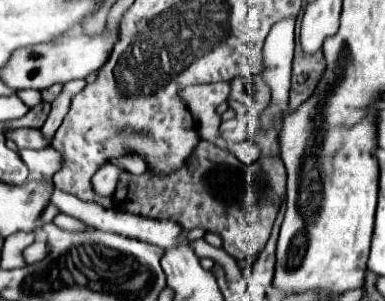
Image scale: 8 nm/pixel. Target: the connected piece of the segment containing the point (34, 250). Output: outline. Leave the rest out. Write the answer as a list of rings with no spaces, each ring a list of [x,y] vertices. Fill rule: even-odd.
[[[37,241],[37,243],[31,243],[25,251],[23,251],[27,263],[37,263],[41,259],[45,259],[49,255],[49,245],[43,243],[43,241]]]

